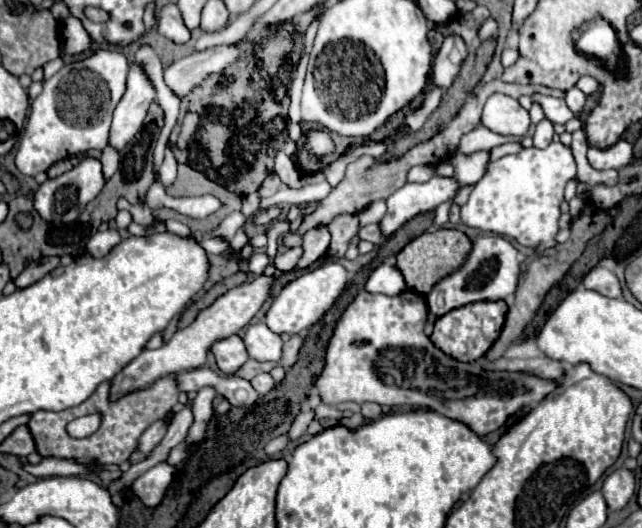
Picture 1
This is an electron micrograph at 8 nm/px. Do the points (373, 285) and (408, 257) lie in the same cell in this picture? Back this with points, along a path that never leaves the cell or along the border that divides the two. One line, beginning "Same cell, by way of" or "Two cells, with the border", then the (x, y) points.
Two cells, with the border (394, 260), (397, 265), (397, 268), (401, 270), (401, 274), (403, 274), (404, 276), (407, 289)

